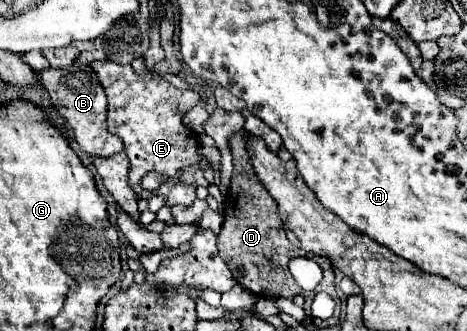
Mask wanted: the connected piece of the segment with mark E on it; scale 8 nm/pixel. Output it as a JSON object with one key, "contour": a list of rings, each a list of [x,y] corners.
{"contour":[[[94,61],[92,63],[106,95],[108,95],[108,131],[116,133],[124,141],[124,151],[130,159],[130,173],[128,183],[132,191],[148,199],[150,193],[140,187],[140,177],[146,171],[158,171],[170,177],[154,195],[162,195],[164,199],[172,199],[174,205],[190,205],[196,199],[196,187],[182,185],[176,179],[176,173],[180,169],[192,167],[200,163],[200,157],[196,153],[196,133],[192,133],[184,123],[182,117],[186,111],[190,111],[200,95],[192,89],[176,89],[162,77],[150,77],[150,75],[136,75],[130,65],[120,65],[112,61]]]}

